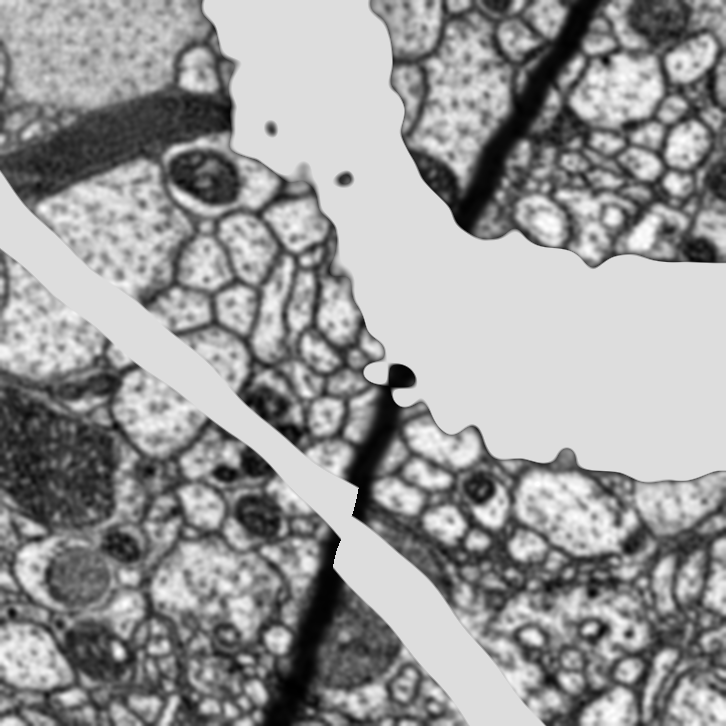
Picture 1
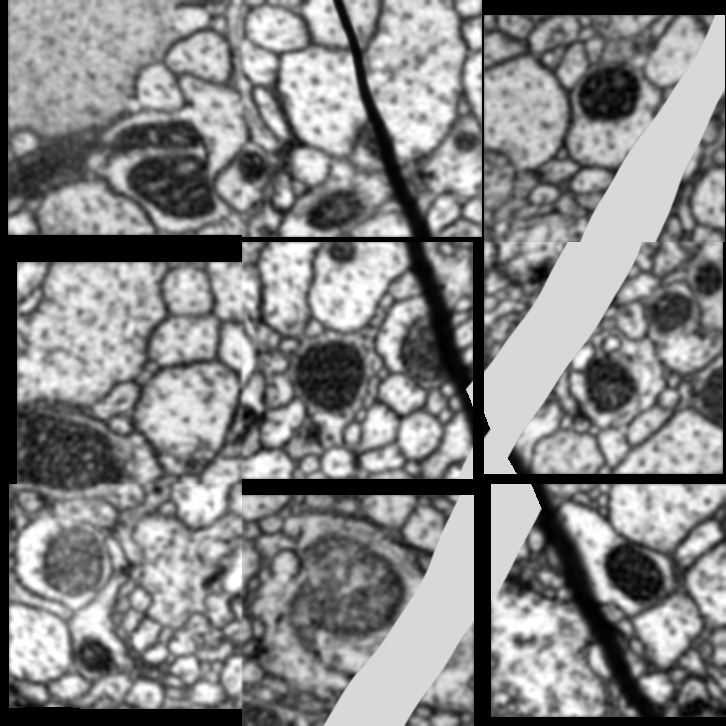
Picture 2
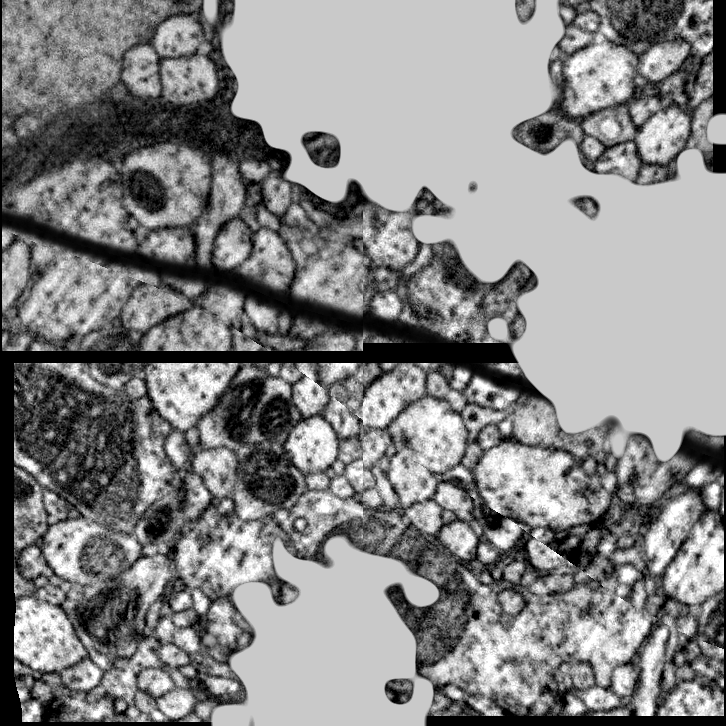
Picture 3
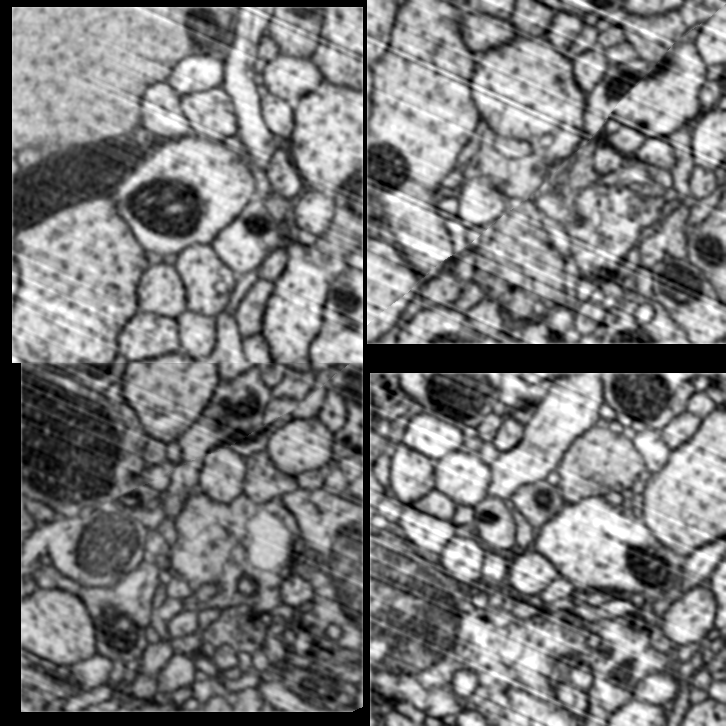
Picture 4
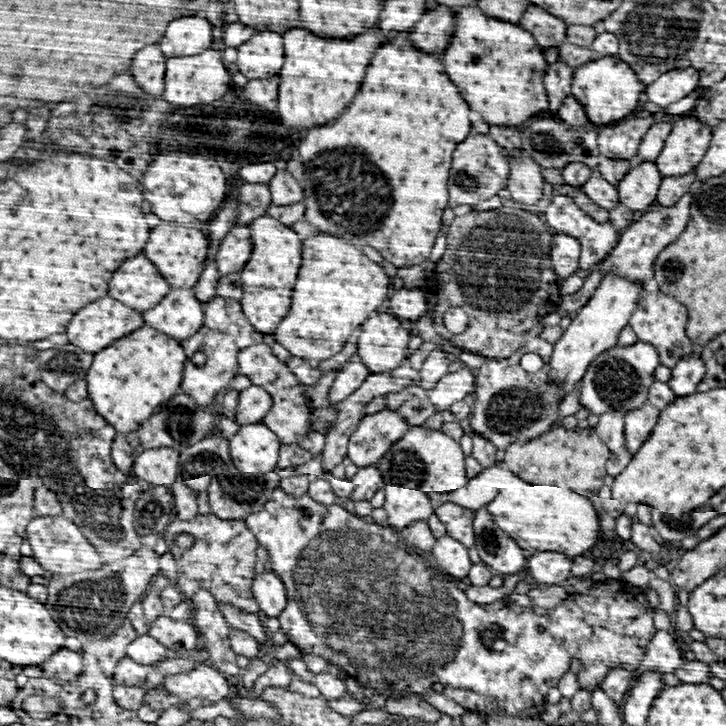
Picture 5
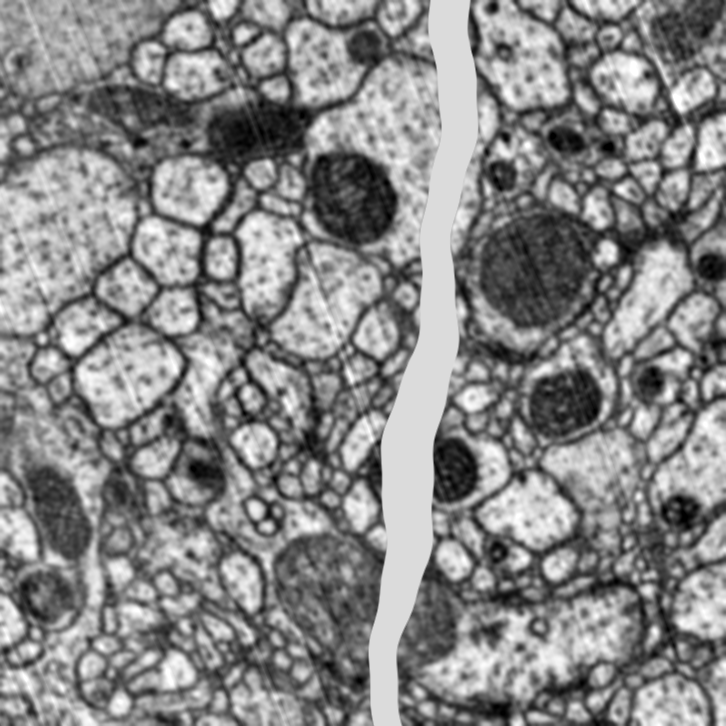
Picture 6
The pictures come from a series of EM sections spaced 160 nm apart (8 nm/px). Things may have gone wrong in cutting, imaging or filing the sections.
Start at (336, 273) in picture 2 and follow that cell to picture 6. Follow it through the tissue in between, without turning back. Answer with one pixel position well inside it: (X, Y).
(337, 286)

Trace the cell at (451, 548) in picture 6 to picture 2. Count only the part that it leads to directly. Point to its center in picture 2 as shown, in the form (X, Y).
(426, 528)

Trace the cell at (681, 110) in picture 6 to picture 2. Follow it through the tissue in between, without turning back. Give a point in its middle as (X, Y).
(681, 53)

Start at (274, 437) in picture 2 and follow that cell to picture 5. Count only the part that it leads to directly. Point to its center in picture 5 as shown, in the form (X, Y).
(255, 402)

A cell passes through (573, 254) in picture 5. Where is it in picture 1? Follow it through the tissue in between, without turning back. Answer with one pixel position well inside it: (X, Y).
(544, 219)

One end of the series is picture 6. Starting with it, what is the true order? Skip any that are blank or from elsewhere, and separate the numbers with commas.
6, 5, 3, 1, 4, 2

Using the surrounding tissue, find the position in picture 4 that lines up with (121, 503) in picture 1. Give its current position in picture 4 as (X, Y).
(122, 480)

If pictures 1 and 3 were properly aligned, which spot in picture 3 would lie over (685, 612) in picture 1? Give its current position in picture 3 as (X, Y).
(657, 600)

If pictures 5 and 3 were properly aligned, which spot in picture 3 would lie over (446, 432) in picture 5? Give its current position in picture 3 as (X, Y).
(447, 397)

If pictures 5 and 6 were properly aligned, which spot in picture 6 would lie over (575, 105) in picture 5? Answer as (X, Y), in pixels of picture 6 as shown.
(604, 107)

